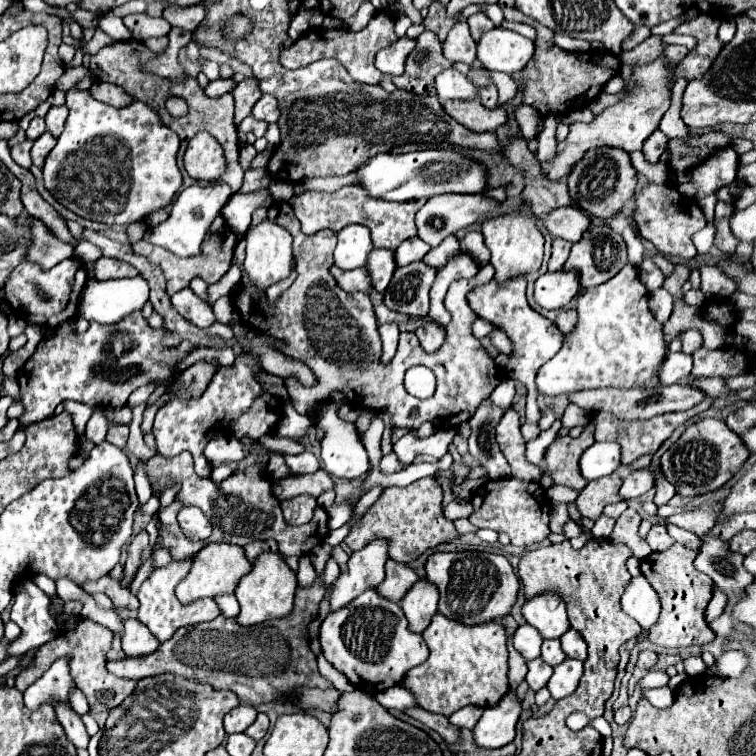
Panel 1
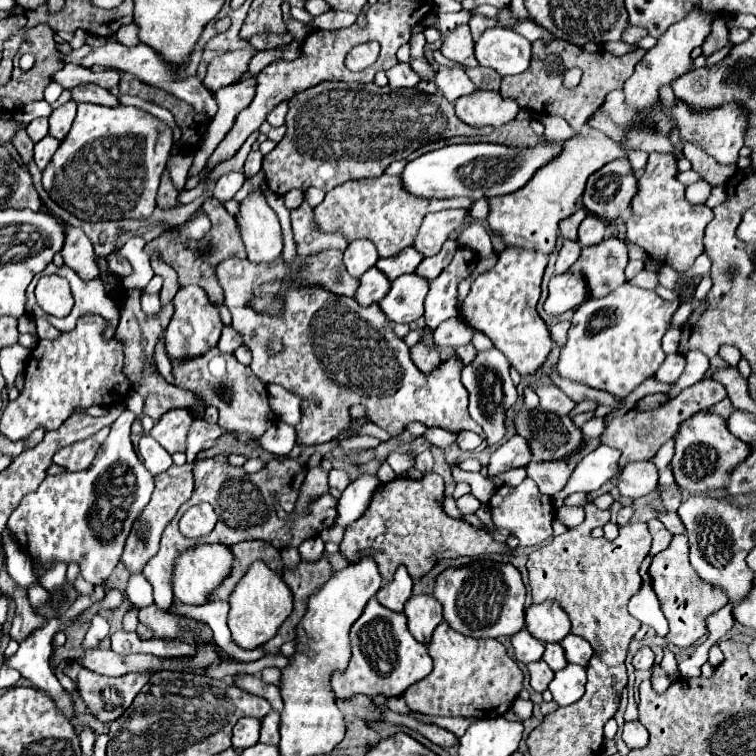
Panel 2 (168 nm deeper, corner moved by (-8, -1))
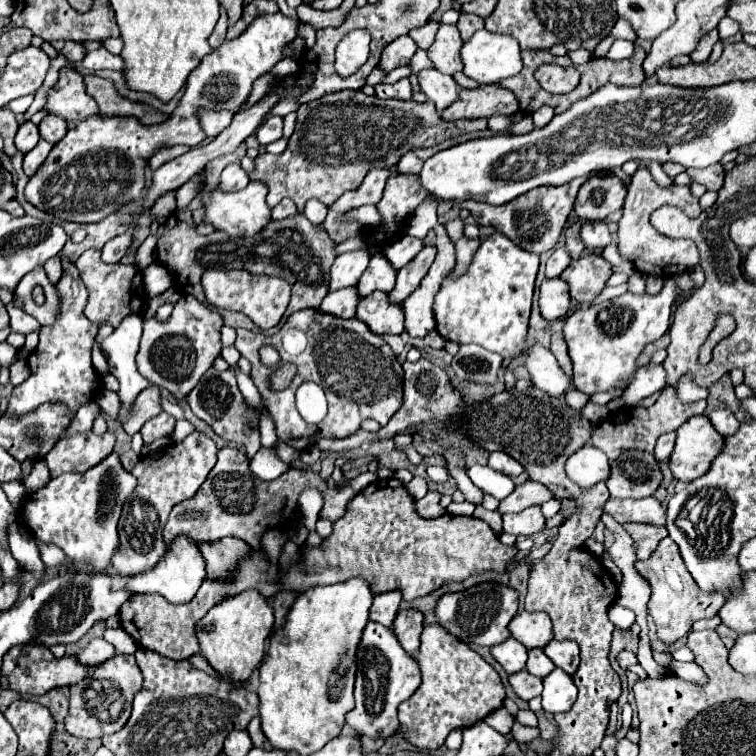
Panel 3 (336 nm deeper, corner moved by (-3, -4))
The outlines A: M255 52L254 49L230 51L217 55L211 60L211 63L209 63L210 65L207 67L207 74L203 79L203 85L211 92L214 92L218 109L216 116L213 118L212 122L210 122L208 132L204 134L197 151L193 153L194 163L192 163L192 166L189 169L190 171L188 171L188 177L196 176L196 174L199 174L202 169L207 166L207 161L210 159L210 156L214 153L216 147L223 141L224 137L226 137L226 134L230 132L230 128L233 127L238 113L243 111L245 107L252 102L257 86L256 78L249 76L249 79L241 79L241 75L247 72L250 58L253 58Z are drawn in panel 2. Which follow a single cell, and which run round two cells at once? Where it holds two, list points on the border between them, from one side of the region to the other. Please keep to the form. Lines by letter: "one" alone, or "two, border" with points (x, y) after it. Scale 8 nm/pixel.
A: two, border (241, 79), (221, 86), (214, 92)

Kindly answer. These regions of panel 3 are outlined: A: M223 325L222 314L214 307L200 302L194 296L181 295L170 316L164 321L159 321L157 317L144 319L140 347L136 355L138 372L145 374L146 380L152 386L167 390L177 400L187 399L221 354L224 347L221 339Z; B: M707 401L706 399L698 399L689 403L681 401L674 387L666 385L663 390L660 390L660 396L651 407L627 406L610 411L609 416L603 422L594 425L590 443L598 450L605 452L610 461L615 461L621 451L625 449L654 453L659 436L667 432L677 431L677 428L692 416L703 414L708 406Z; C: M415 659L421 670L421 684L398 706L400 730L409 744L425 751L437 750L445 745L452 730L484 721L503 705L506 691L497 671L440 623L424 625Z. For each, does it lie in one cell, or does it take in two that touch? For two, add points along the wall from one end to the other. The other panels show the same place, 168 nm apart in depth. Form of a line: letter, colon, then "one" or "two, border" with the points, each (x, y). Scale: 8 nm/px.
A: one
B: one
C: one

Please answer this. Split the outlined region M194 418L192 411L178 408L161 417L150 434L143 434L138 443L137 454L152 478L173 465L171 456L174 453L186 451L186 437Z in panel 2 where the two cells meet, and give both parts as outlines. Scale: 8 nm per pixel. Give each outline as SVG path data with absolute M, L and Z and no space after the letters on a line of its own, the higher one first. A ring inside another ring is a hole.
M186 408L175 409L161 417L160 422L156 422L152 427L150 434L170 456L179 451L184 453L188 429L194 418L192 411Z
M143 434L138 443L137 454L139 454L146 470L152 474L152 478L156 478L156 475L164 473L173 465L172 457L152 438L151 434Z

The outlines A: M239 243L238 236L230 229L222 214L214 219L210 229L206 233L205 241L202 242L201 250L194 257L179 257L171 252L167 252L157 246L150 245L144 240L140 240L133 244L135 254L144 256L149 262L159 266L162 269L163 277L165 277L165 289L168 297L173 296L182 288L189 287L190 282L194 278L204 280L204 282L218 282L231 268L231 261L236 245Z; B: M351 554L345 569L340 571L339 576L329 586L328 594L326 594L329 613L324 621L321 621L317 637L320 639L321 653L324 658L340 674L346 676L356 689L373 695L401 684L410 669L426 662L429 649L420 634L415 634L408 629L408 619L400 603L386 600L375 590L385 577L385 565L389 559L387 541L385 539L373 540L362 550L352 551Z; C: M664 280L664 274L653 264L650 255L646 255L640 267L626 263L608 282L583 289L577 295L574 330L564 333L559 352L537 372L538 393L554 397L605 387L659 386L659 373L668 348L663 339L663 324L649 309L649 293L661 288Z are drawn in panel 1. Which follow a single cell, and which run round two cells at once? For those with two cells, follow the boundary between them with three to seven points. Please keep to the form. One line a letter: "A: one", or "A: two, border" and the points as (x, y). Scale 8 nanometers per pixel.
A: one
B: two, border (374, 589), (372, 587), (365, 589), (341, 608), (329, 613)
C: two, border (637, 267), (637, 276), (649, 292)

